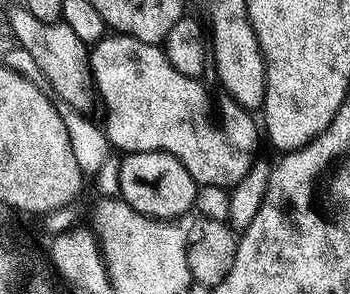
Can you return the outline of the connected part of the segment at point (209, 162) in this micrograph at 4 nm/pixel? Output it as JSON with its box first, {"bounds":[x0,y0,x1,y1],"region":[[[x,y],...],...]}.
{"bounds":[89,34,255,189],"region":[[[120,34],[106,35],[104,40],[92,45],[89,65],[93,67],[93,79],[99,100],[105,103],[103,127],[114,149],[122,148],[122,153],[166,152],[175,157],[191,174],[197,185],[219,186],[231,189],[249,172],[255,156],[245,148],[236,148],[217,129],[213,116],[209,113],[209,96],[200,79],[179,74],[171,62],[167,62],[164,47],[139,42],[139,38]]]}

